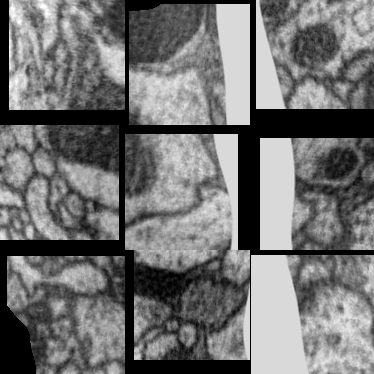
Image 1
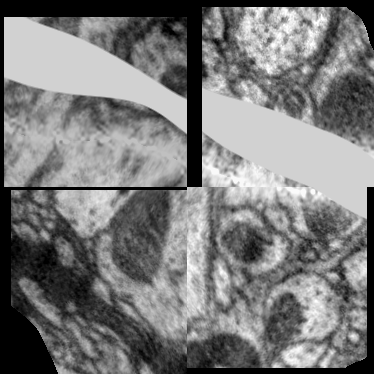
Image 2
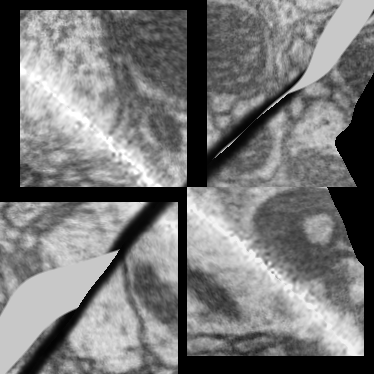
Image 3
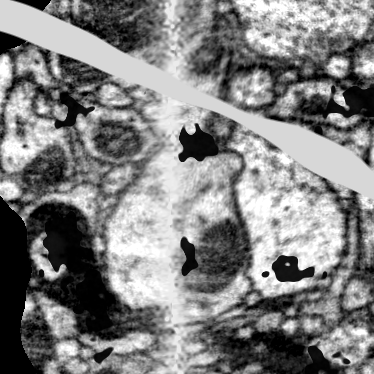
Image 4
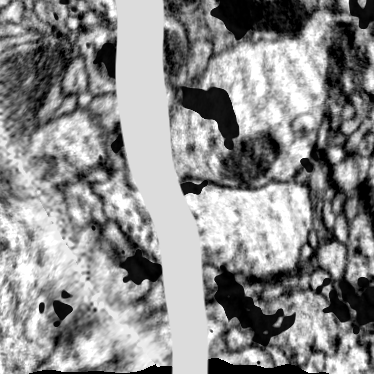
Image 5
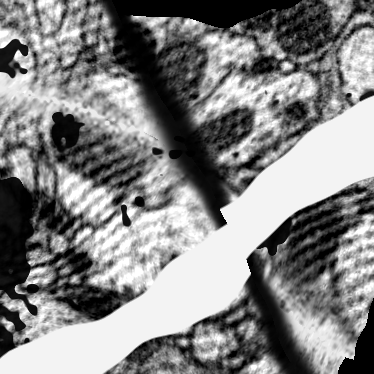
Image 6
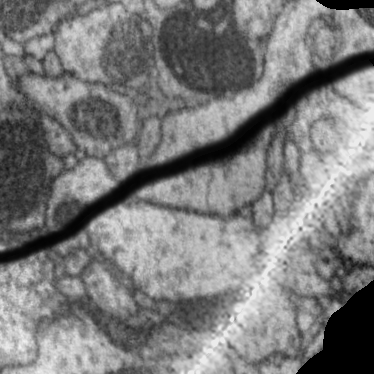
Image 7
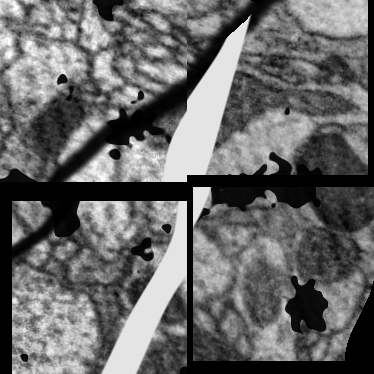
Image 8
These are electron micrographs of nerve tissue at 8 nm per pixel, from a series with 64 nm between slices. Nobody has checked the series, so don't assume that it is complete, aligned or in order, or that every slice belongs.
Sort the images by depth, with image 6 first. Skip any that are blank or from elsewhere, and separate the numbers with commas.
6, 1, 8, 7, 3, 5, 4, 2

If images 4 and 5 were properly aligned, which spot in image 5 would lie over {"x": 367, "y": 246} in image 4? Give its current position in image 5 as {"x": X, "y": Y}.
{"x": 284, "y": 297}

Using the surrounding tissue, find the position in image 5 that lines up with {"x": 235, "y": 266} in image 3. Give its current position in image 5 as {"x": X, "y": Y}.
{"x": 263, "y": 83}

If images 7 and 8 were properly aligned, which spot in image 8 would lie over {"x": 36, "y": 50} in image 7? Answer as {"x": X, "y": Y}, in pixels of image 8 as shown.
{"x": 311, "y": 352}

